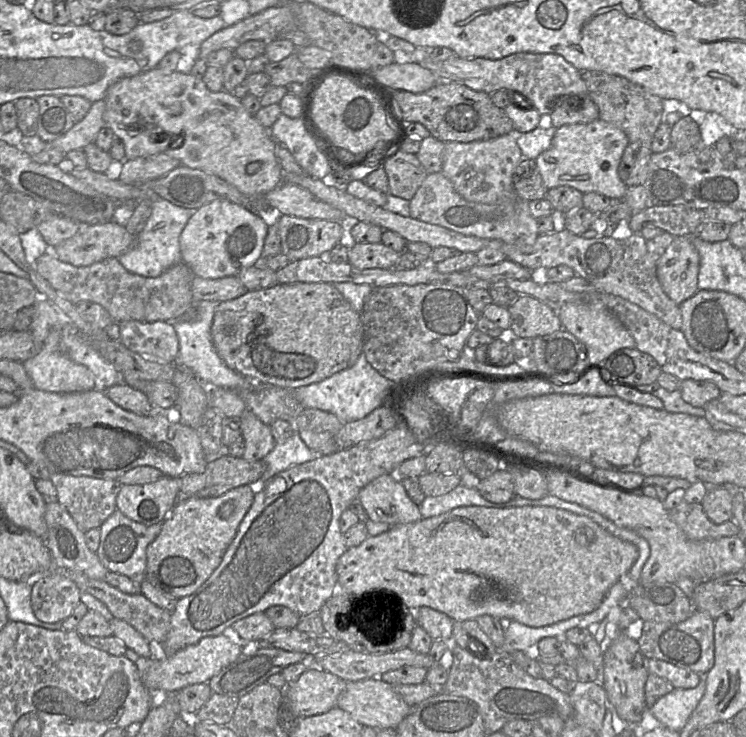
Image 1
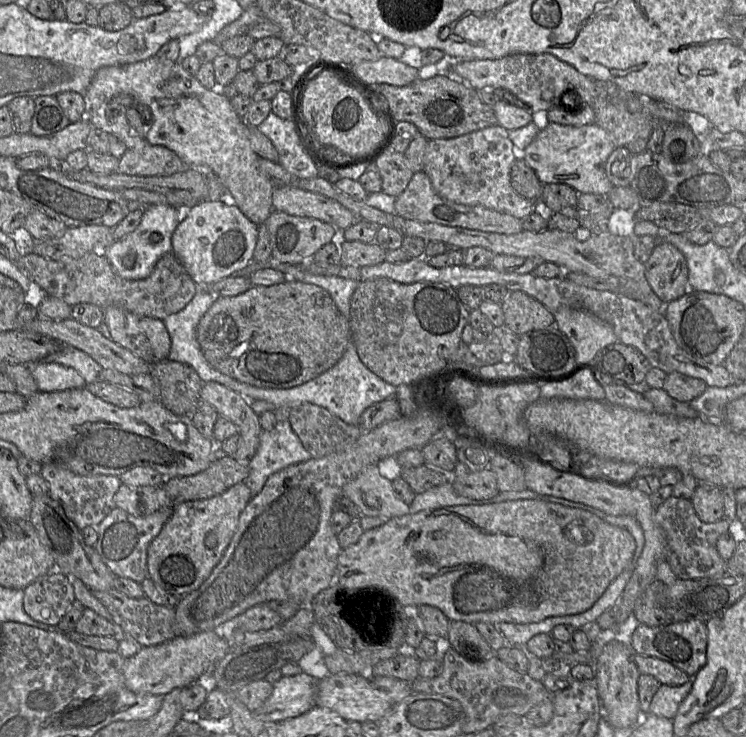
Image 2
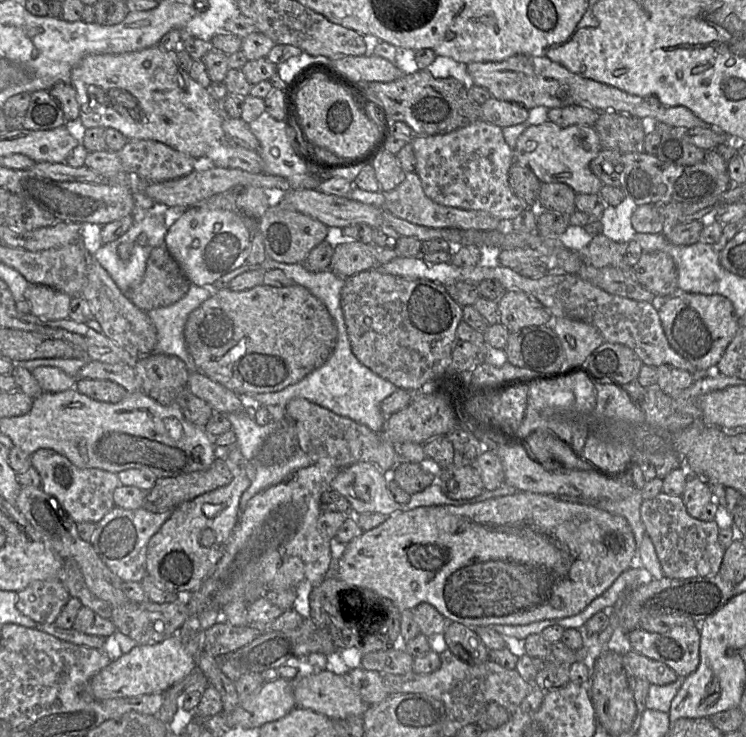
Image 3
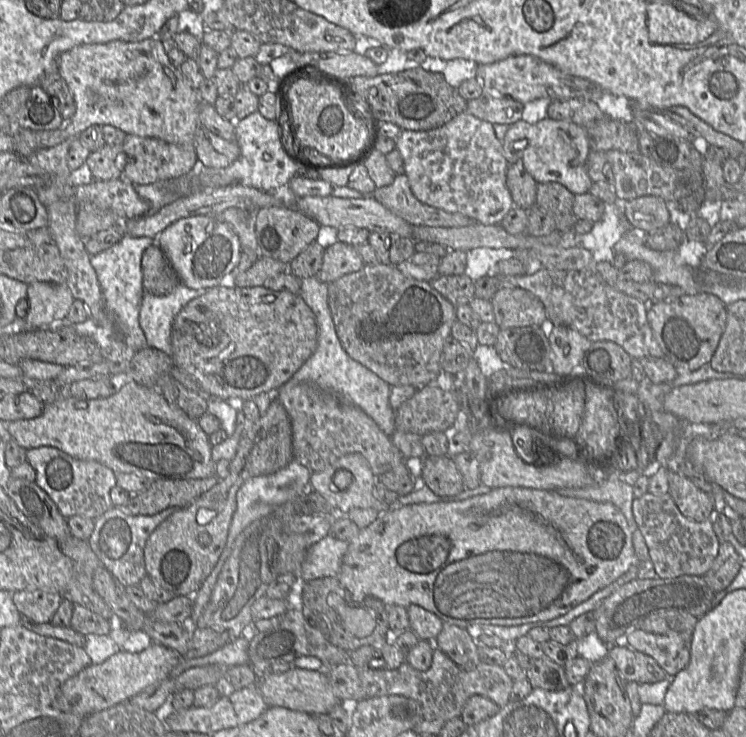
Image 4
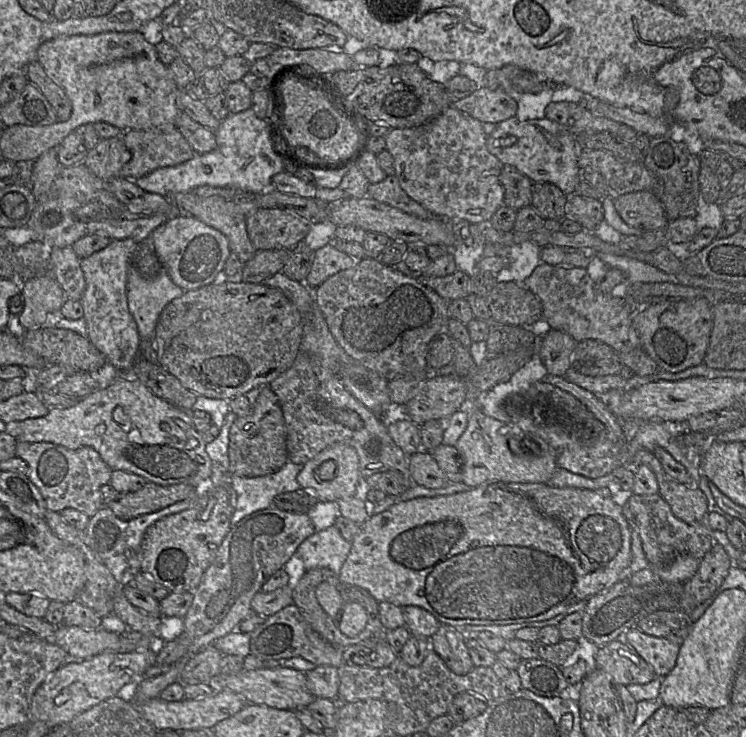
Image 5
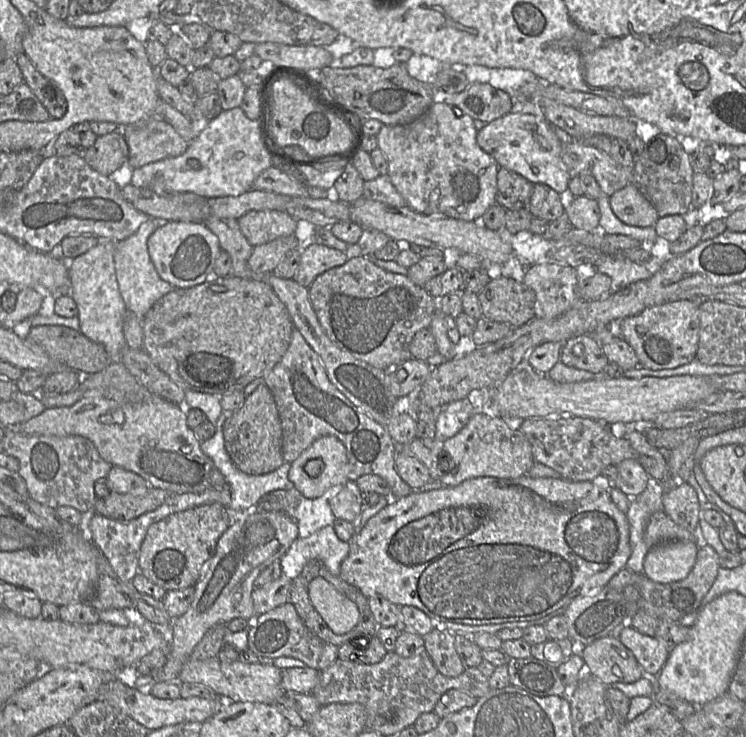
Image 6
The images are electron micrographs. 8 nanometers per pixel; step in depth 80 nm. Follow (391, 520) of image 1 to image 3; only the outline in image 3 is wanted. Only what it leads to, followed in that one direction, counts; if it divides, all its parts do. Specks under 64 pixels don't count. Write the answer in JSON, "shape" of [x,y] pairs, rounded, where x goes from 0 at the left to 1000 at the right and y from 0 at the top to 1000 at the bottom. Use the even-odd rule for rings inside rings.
{"shape":[[[495,627],[457,636],[442,662],[466,678],[472,697],[504,695],[520,701],[539,693],[539,685],[521,672],[517,645]]]}

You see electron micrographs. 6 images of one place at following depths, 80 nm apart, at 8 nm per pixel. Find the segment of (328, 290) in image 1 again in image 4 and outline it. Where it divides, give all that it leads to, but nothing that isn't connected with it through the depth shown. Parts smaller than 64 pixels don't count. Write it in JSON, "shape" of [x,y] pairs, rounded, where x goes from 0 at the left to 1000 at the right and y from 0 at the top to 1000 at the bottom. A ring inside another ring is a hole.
{"shape":[[[311,384],[302,388],[287,388],[269,395],[269,399],[253,408],[236,427],[231,442],[231,486],[235,499],[260,510],[279,539],[314,544],[319,555],[323,555],[324,544],[338,543],[351,532],[369,532],[386,518],[405,495],[418,483],[426,467],[428,444],[424,429],[402,399],[394,399],[385,393],[369,395],[354,387],[342,389],[318,389]]]}

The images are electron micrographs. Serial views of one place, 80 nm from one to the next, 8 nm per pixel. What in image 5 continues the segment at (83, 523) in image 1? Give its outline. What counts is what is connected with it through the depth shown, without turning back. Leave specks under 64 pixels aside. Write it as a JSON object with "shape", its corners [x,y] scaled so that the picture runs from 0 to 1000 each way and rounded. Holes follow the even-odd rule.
{"shape":[[[24,598],[21,619],[38,630],[35,645],[52,664],[66,693],[80,696],[97,689],[122,701],[141,685],[135,661],[146,657],[151,638],[123,607],[91,609],[68,600]]]}

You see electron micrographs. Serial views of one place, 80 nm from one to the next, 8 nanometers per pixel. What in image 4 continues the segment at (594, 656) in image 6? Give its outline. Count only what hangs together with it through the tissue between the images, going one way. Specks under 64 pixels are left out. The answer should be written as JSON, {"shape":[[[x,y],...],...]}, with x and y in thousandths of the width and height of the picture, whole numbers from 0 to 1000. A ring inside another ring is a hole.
{"shape":[[[819,875],[815,889],[838,925],[875,928],[891,923],[895,913],[871,890],[842,878]]]}

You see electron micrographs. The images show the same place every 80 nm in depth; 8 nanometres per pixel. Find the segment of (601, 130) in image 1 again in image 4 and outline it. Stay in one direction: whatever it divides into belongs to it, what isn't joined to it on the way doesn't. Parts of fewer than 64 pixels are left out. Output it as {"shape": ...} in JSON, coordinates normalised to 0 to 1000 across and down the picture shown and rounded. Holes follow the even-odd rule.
{"shape":[[[736,159],[718,167],[698,161],[682,171],[673,195],[681,221],[697,218],[720,248],[748,247],[769,265],[787,262],[795,250],[787,232],[787,216],[792,206],[787,174]]]}

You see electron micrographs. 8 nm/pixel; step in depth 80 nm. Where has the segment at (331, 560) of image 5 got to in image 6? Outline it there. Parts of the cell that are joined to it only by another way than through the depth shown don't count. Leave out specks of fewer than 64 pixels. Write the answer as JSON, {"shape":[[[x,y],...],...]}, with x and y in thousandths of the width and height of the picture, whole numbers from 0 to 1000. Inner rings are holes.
{"shape":[[[446,714],[434,715],[408,730],[413,741],[416,758],[434,764],[442,777],[454,783],[456,769],[469,748],[469,737],[456,733]]]}

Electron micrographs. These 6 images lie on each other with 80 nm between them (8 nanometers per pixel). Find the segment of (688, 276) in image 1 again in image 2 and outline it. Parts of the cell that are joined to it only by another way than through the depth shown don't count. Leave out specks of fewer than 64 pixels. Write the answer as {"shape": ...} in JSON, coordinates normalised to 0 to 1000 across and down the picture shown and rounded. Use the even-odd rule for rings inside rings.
{"shape":[[[885,328],[863,361],[870,387],[890,411],[908,407],[924,395],[920,351],[901,331]]]}

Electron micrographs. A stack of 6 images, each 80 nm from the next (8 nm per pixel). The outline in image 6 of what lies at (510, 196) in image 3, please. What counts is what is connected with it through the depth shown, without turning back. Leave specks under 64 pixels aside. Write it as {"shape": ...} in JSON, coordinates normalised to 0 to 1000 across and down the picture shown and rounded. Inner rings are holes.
{"shape":[[[583,133],[575,148],[558,163],[542,170],[513,170],[504,183],[507,201],[520,217],[520,239],[532,259],[556,288],[635,300],[665,277],[669,223],[639,194],[642,168],[614,145]]]}

